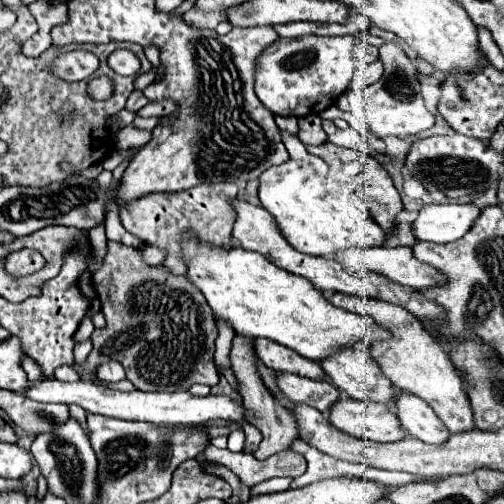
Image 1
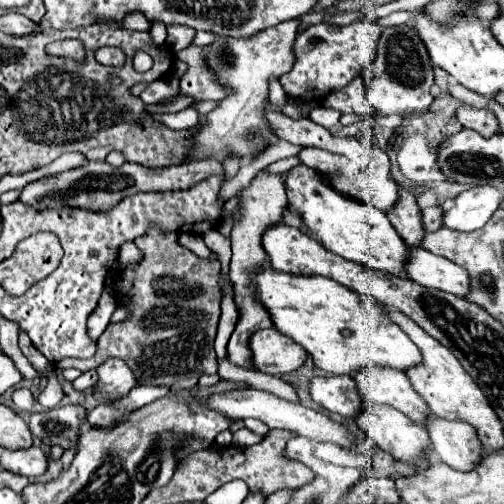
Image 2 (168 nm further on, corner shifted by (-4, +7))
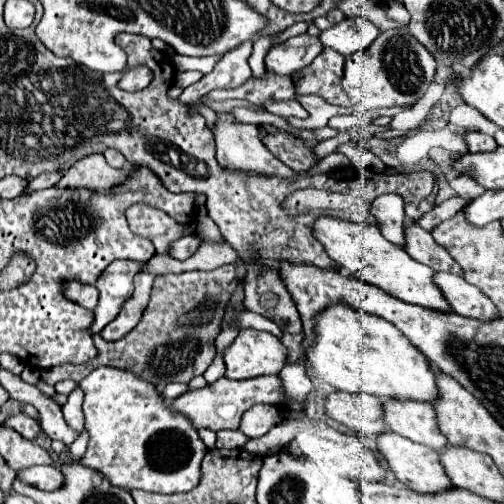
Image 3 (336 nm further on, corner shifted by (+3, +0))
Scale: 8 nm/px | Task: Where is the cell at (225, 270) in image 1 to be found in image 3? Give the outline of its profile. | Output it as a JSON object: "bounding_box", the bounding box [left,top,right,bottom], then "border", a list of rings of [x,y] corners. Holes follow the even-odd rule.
{"bounding_box":[308,303,440,403],"border":[[[338,303],[316,317],[316,343],[308,351],[308,361],[316,375],[338,391],[424,403],[434,403],[440,395],[428,357],[392,323],[376,315],[364,315],[352,305]]]}

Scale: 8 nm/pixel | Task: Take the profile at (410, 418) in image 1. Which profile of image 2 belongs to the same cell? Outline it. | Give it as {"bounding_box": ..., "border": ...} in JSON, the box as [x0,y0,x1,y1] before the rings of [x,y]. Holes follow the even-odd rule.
{"bounding_box":[425,416,483,472],"border":[[[427,416],[425,428],[441,462],[465,472],[481,460],[483,446],[471,424],[459,420],[441,420],[439,416]]]}

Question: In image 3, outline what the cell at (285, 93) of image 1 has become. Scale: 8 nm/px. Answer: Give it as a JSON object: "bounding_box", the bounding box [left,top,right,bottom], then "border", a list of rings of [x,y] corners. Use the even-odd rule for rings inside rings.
{"bounding_box":[320,17,380,57],"border":[[[346,17],[348,21],[342,21],[326,31],[322,31],[320,39],[324,47],[332,47],[334,51],[340,51],[344,57],[350,57],[362,49],[366,49],[380,31],[374,23],[362,17]]]}

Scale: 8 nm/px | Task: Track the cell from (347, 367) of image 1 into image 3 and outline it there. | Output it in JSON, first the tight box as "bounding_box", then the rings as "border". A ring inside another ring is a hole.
{"bounding_box":[384,401,446,453],"border":[[[384,401],[384,421],[388,431],[398,433],[414,443],[422,443],[442,453],[446,447],[446,439],[436,423],[436,411],[430,403],[418,401]]]}

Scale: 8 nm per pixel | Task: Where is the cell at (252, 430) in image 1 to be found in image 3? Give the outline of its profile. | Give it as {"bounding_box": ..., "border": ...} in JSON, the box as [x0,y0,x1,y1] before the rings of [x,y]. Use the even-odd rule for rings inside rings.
{"bounding_box":[240,405,284,439],"border":[[[256,405],[256,407],[250,407],[242,415],[240,431],[248,435],[250,439],[256,439],[256,437],[266,435],[274,425],[282,421],[284,421],[284,413],[280,409],[270,407],[270,405]]]}

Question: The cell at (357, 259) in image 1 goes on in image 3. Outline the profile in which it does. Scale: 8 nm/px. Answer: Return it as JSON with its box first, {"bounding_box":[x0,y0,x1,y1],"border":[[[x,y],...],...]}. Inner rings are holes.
{"bounding_box":[434,273,500,321],"border":[[[436,273],[434,281],[438,283],[444,297],[448,299],[448,303],[458,315],[480,319],[480,321],[500,319],[496,305],[474,285],[468,285],[464,277],[452,273]]]}

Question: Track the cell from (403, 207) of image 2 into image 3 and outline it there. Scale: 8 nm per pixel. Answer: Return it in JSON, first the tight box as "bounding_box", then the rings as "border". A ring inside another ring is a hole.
{"bounding_box":[406,223,462,275],"border":[[[410,223],[406,227],[406,253],[412,259],[432,267],[434,271],[446,271],[446,273],[462,275],[460,265],[448,255],[448,251],[444,247],[436,245],[432,235],[428,231],[424,231],[418,223]]]}

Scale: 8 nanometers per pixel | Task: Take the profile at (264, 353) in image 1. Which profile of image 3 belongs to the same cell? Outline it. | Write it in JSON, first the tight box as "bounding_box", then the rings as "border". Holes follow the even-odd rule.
{"bounding_box":[222,329,286,381],"border":[[[240,329],[222,359],[226,365],[224,377],[232,381],[258,375],[278,375],[286,363],[286,347],[266,331]]]}

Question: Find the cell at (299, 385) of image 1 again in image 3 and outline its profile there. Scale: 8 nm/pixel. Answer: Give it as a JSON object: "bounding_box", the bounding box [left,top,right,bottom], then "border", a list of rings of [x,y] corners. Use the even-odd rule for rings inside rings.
{"bounding_box":[326,391,388,437],"border":[[[334,391],[326,399],[326,413],[362,435],[378,437],[388,431],[382,415],[382,401],[370,395]]]}

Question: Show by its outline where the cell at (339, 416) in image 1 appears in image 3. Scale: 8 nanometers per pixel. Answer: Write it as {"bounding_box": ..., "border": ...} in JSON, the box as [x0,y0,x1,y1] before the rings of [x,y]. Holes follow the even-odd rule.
{"bounding_box":[376,433,452,495],"border":[[[384,433],[376,439],[376,445],[378,445],[378,451],[386,457],[390,469],[394,471],[396,479],[400,483],[404,483],[408,489],[412,491],[418,491],[422,495],[432,495],[432,493],[440,493],[440,491],[448,491],[452,489],[452,481],[448,479],[442,463],[440,463],[440,455],[436,451],[432,451],[430,447],[424,447],[420,443],[414,443],[414,441],[408,441],[396,433]]]}

